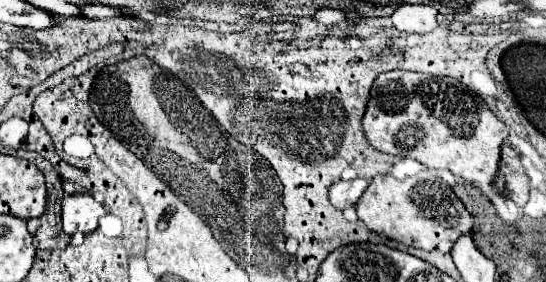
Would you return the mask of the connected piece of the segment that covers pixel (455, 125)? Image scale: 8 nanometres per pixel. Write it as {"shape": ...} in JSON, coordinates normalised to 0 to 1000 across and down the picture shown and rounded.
{"shape":[[[756,252],[698,259],[683,301],[665,408],[665,465],[672,500],[698,543],[742,550],[786,592],[822,599],[830,621],[877,649],[881,677],[899,706],[910,762],[943,798],[954,762],[943,713],[918,699],[907,670],[914,606],[914,528],[932,457],[907,401],[844,294],[826,273],[793,273]]]}

